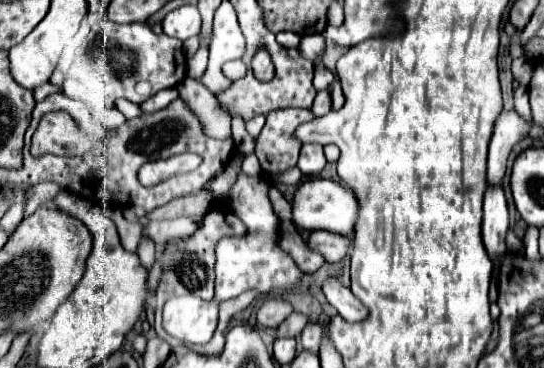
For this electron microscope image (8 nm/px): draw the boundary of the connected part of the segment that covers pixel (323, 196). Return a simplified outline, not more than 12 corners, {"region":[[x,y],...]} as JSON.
{"region":[[321,179],[293,195],[293,223],[307,231],[347,235],[357,217],[355,195]]}

